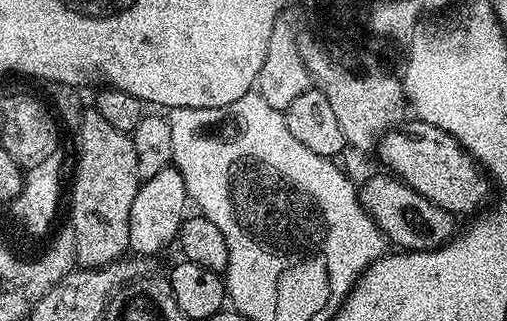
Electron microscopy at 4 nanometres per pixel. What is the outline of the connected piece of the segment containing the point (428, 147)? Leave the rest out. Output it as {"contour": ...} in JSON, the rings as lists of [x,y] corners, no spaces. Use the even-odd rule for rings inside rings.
{"contour":[[[402,122],[386,131],[377,141],[375,155],[390,167],[386,168],[396,178],[415,189],[415,193],[427,197],[427,201],[439,205],[454,217],[472,216],[488,197],[489,187],[491,195],[490,180],[483,174],[477,160],[465,152],[463,145],[459,145],[451,133],[443,133],[443,129],[435,129],[435,125],[412,122]]]}

